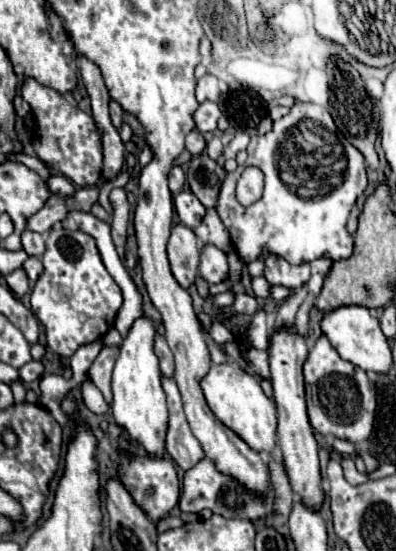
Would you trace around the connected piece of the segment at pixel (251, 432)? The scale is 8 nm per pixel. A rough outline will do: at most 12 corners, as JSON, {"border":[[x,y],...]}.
{"border":[[235,363],[201,389],[215,417],[251,449],[275,449],[275,403]]}

